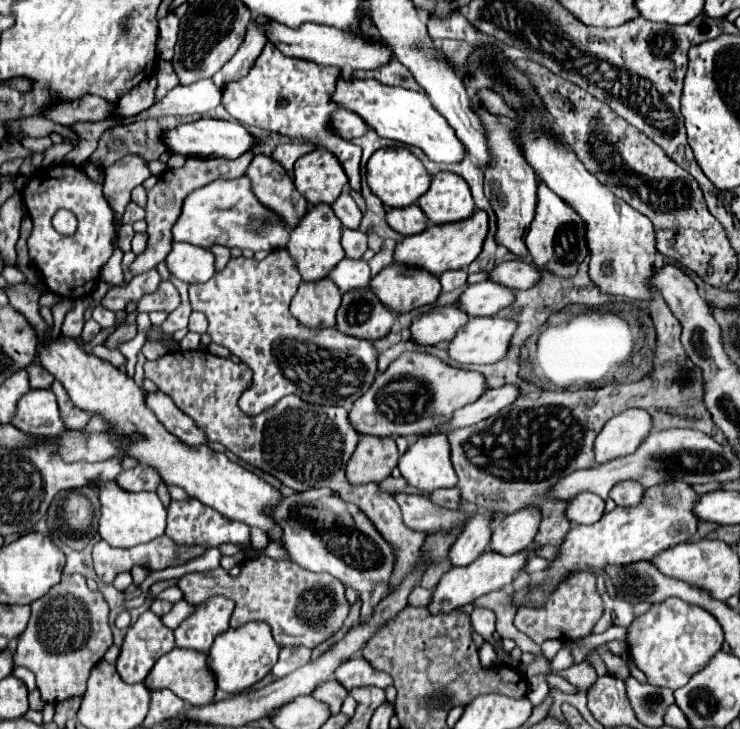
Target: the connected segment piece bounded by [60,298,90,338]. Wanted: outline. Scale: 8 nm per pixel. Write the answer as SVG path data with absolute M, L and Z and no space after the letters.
M80 298L74 302L74 308L66 314L64 318L64 324L60 328L60 334L66 336L66 338L78 338L80 332L82 332L82 326L84 326L84 312L88 308L88 302L90 298Z

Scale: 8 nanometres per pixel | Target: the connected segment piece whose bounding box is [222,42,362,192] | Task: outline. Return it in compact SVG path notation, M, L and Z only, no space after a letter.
M268 42L262 54L258 56L256 64L248 72L248 76L224 88L222 106L234 120L238 120L244 126L256 126L256 128L280 132L280 134L294 136L294 138L314 140L320 146L328 148L332 154L336 154L336 158L344 166L348 180L350 180L350 188L354 192L360 192L362 148L352 142L342 140L328 126L332 112L338 110L338 106L332 104L330 100L338 78L340 78L338 68L326 68L326 66L318 66L308 60L288 58L280 54L280 50L274 44Z

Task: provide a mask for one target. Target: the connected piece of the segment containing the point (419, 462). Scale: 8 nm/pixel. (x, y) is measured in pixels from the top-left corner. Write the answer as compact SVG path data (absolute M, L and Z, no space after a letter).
M446 434L420 436L400 458L398 468L408 486L418 488L426 496L438 488L456 486L458 478L450 462L450 446Z

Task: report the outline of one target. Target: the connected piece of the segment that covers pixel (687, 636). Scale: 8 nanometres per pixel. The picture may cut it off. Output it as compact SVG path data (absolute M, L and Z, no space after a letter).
M680 598L652 604L652 608L638 616L628 628L628 654L638 670L644 672L648 684L660 688L680 688L700 672L710 658L722 648L724 632L718 620L700 606L688 604Z

